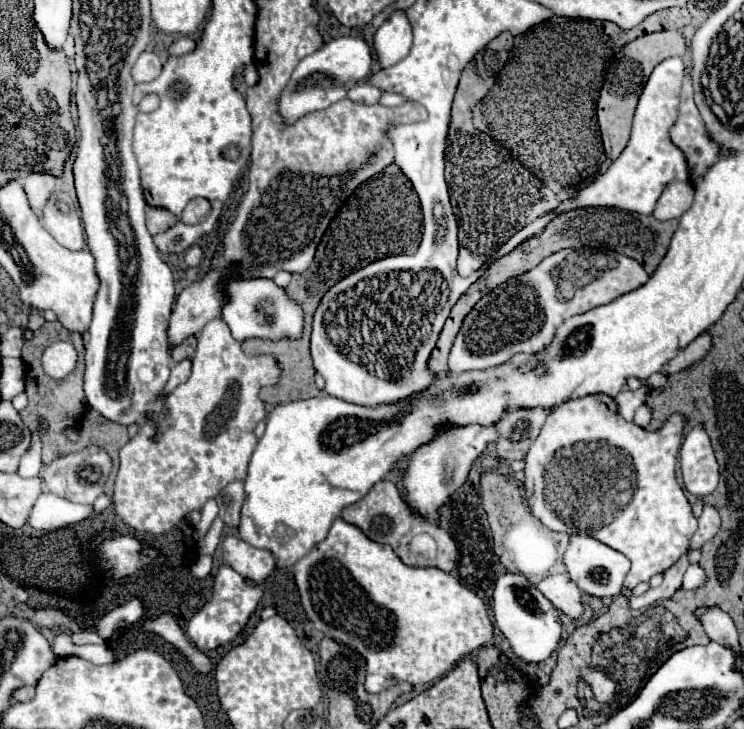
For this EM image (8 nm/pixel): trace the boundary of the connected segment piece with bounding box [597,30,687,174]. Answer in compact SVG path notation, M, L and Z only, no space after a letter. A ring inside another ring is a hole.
M663 30L663 32L653 32L653 34L645 34L641 38L635 38L633 42L625 44L619 50L619 54L615 54L611 66L607 68L605 82L599 92L599 100L597 100L597 124L599 124L601 142L603 142L603 154L605 154L605 162L601 164L599 174L603 174L627 146L633 112L635 112L641 90L643 90L649 74L653 72L653 68L669 56L683 56L685 50L687 50L687 44L679 30Z

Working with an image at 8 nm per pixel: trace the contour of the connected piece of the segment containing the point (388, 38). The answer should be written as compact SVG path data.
M395 10L373 38L379 62L383 68L389 68L403 60L411 50L411 22L405 10Z

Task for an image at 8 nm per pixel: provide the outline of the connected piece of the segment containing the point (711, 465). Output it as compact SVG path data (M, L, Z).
M703 424L691 428L681 446L681 472L687 492L693 496L707 496L719 484L719 464Z

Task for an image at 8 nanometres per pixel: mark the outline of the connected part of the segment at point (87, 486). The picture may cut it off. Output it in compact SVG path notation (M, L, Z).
M89 444L85 446L83 450L79 452L73 452L73 454L65 454L65 456L59 456L53 460L53 470L43 470L41 476L43 476L43 482L47 484L47 488L71 502L79 502L79 504L93 504L97 496L103 494L103 488L105 488L105 482L111 474L111 456L95 446L95 444Z

